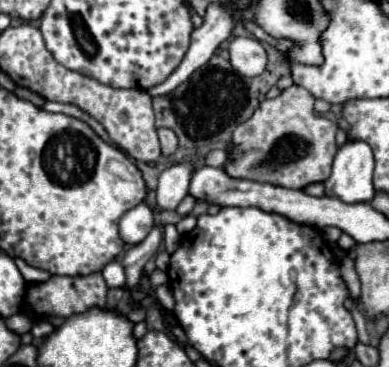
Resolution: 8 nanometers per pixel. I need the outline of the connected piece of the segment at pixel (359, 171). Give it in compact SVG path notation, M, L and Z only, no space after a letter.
M347 139L335 155L333 171L325 185L325 195L339 197L345 203L371 201L373 189L373 149L361 139Z

